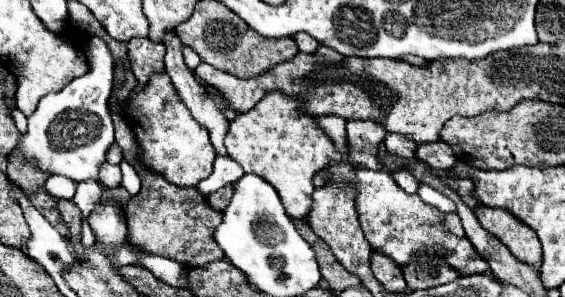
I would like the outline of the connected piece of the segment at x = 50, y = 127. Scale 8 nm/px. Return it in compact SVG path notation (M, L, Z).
M98 36L86 40L84 54L90 72L72 80L60 92L46 94L28 118L28 132L20 134L18 140L22 156L34 158L40 170L68 176L76 183L88 179L99 181L99 166L106 161L106 150L114 142L114 124L108 106L114 84L114 58L106 42Z

